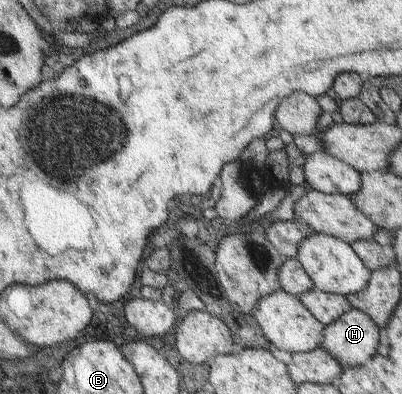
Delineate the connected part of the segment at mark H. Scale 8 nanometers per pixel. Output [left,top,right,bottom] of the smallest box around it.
[320,308,379,370]

